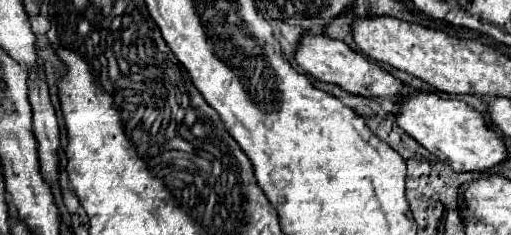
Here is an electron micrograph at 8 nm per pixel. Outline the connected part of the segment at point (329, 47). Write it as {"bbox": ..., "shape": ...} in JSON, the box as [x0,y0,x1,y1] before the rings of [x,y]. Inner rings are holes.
{"bbox":[296,34,404,104],"shape":[[[304,34],[302,44],[296,52],[296,62],[310,76],[318,78],[320,82],[336,84],[342,90],[346,90],[348,94],[364,96],[364,98],[382,98],[382,100],[390,100],[394,104],[404,98],[402,82],[398,78],[394,78],[390,72],[382,70],[376,62],[368,60],[364,54],[350,50],[342,40],[332,40],[332,38],[326,38],[324,34],[322,36],[306,36]]]}

